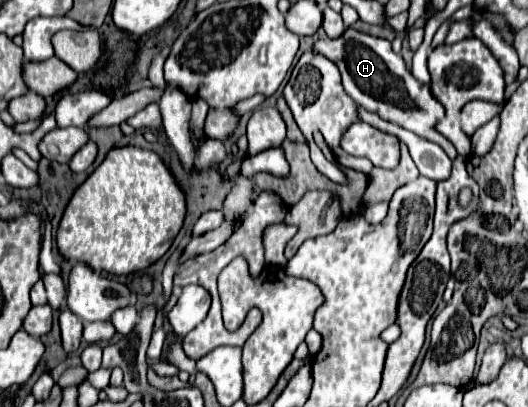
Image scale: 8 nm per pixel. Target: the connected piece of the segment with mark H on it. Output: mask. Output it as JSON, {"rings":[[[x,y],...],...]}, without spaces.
{"rings":[[[348,29],[338,39],[318,41],[312,49],[322,53],[322,55],[326,55],[330,61],[334,61],[340,67],[342,85],[344,85],[346,93],[360,107],[364,107],[370,113],[380,115],[384,121],[396,123],[396,125],[416,133],[418,137],[424,137],[424,139],[428,139],[432,143],[438,143],[446,151],[446,155],[450,159],[458,157],[456,147],[444,135],[434,131],[434,123],[444,115],[442,103],[438,103],[432,97],[428,85],[420,83],[412,75],[412,71],[406,67],[406,61],[402,59],[402,55],[392,51],[390,41],[366,35],[366,33],[360,33],[356,29]]]}

